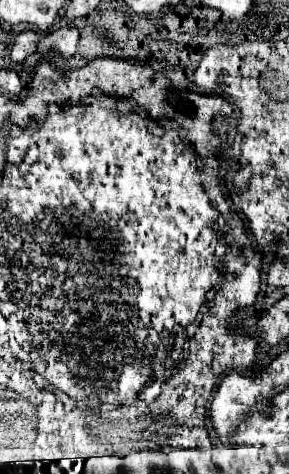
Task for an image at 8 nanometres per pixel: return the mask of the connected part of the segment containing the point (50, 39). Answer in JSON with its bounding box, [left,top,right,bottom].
[38,28,80,58]

